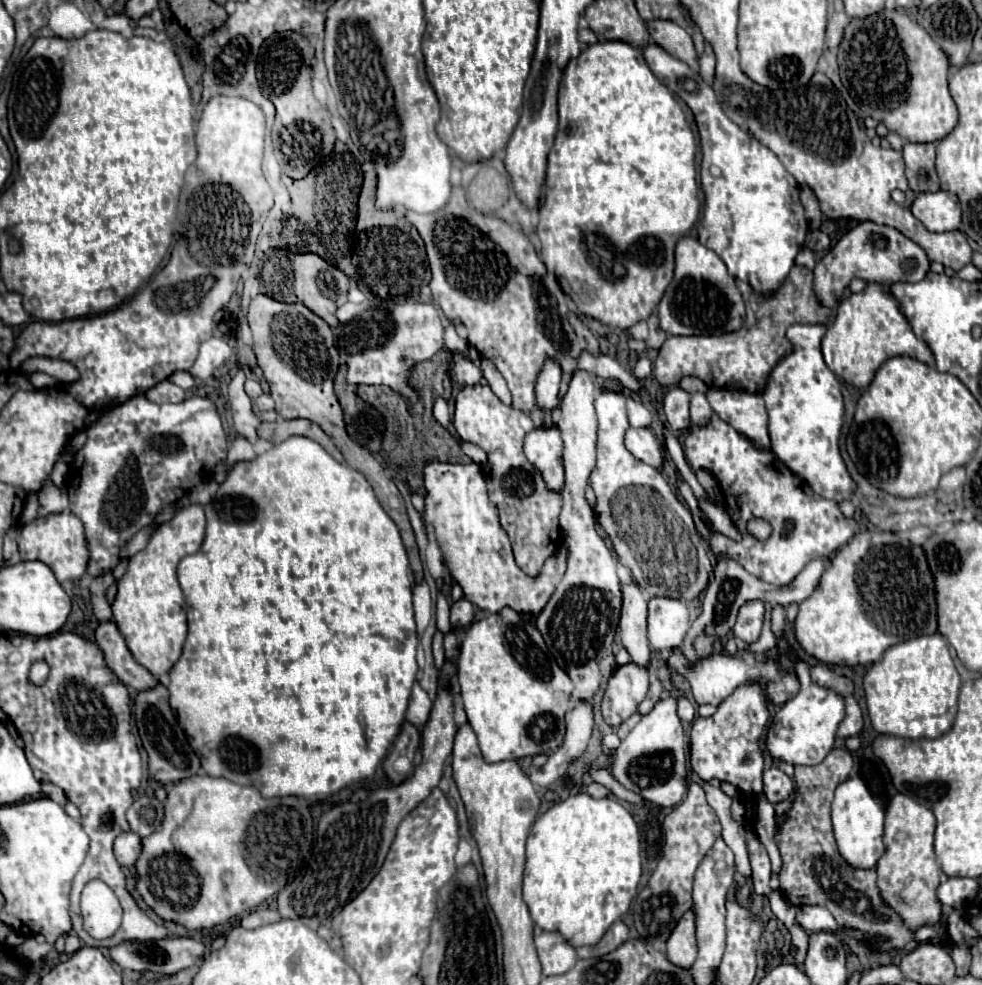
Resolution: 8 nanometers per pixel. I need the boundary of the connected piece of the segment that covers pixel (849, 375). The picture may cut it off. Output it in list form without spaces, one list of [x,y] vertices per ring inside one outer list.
[[[867,283],[861,293],[851,293],[847,299],[843,299],[837,307],[835,321],[827,327],[823,339],[835,339],[833,373],[857,389],[867,389],[879,365],[895,355],[909,355],[917,361],[923,361],[925,365],[935,367],[931,349],[925,347],[923,339],[915,337],[899,301],[893,297],[887,285]]]

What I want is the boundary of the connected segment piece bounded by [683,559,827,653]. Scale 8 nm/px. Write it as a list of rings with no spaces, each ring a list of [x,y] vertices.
[[[815,559],[815,561],[807,563],[805,569],[789,585],[777,587],[777,585],[771,585],[771,583],[765,583],[765,581],[753,577],[741,565],[735,565],[735,561],[719,561],[715,567],[715,579],[705,589],[703,613],[695,619],[693,627],[687,631],[687,637],[683,641],[683,649],[699,649],[699,653],[713,653],[715,651],[713,643],[723,639],[725,635],[729,635],[731,627],[735,625],[739,609],[749,601],[759,599],[763,603],[773,603],[773,605],[777,605],[777,603],[781,603],[781,605],[801,603],[803,599],[807,599],[813,593],[825,567],[827,567],[827,559]]]

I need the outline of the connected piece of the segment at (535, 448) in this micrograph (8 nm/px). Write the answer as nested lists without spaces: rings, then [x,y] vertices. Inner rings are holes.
[[[537,425],[525,435],[525,455],[543,473],[549,489],[561,491],[563,487],[563,441],[557,425]]]

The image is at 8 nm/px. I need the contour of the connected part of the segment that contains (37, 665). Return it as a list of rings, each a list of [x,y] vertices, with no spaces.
[[[35,661],[31,665],[31,671],[29,671],[29,681],[33,685],[43,685],[47,681],[47,677],[49,677],[49,671],[51,669],[49,669],[49,665],[45,661]]]

